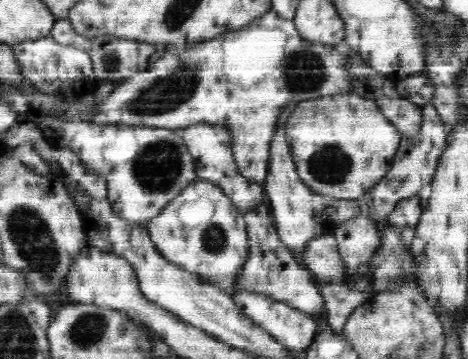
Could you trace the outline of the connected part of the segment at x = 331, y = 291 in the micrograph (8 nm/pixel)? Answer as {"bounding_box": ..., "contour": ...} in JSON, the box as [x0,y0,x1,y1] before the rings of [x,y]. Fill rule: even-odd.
{"bounding_box":[321,283,375,332],"contour":[[[325,283],[321,291],[325,293],[325,301],[329,301],[328,323],[334,332],[342,332],[347,319],[359,305],[375,295],[373,285],[367,286],[367,292],[349,285]]]}

